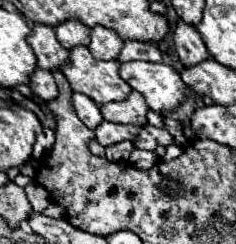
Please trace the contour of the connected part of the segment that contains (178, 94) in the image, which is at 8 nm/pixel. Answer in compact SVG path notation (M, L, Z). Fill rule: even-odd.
M124 62L120 64L118 74L130 88L146 98L146 104L154 112L174 110L190 94L190 88L182 82L180 74L166 64Z

